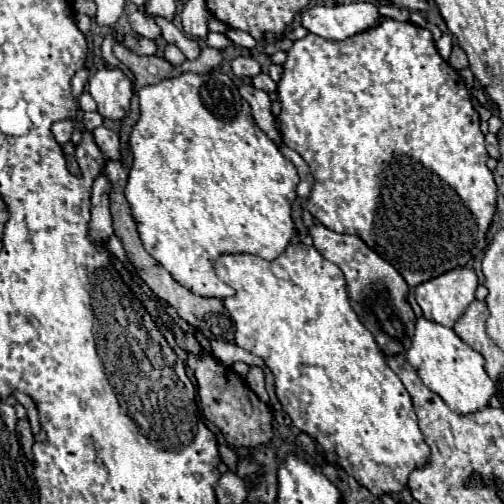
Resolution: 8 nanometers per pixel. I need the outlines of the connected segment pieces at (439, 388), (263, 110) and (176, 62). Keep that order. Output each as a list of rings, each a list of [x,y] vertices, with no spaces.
[[[426,318],[416,320],[416,332],[412,338],[412,346],[406,352],[406,360],[412,368],[416,368],[420,380],[434,390],[446,406],[456,414],[472,414],[488,406],[492,394],[496,392],[494,380],[484,370],[484,358],[468,344],[464,344],[452,328],[444,328]]]
[[[252,84],[240,86],[240,94],[242,94],[244,100],[248,100],[248,104],[252,106],[252,116],[254,116],[256,124],[260,126],[260,130],[262,130],[272,142],[276,142],[276,144],[280,146],[280,144],[282,144],[282,138],[280,138],[280,132],[278,132],[278,128],[276,128],[276,118],[274,118],[272,110],[270,110],[270,104],[272,104],[272,102],[270,102],[268,94],[266,94],[264,90],[254,88]]]
[[[168,44],[168,46],[166,46],[166,54],[164,54],[164,58],[166,58],[172,66],[180,66],[180,64],[186,60],[184,54],[180,52],[180,48],[174,46],[174,44]]]

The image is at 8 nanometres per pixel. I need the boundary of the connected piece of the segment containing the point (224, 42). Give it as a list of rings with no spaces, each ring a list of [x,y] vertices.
[[[208,32],[208,36],[204,38],[204,42],[206,42],[206,46],[210,46],[210,48],[232,48],[234,46],[234,42],[228,38],[228,36],[224,36],[224,34],[216,34],[216,32]]]

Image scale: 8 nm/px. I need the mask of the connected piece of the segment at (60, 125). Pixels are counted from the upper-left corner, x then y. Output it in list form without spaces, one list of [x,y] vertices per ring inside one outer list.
[[[60,120],[60,122],[56,122],[52,126],[52,134],[54,134],[54,138],[56,138],[56,142],[60,146],[64,146],[66,142],[70,142],[72,132],[74,132],[74,122],[72,120]]]

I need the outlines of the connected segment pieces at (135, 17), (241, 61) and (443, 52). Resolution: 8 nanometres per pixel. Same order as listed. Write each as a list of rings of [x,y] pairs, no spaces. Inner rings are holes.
[[[136,10],[130,14],[130,26],[138,36],[144,36],[144,38],[154,40],[160,36],[160,26],[156,24],[156,20],[144,16],[142,10]]]
[[[236,56],[232,60],[232,72],[238,78],[252,78],[252,76],[260,74],[260,64],[250,56]]]
[[[443,34],[442,37],[436,41],[436,47],[439,54],[444,60],[449,60],[451,54],[451,48],[453,46],[453,40],[450,34]]]

